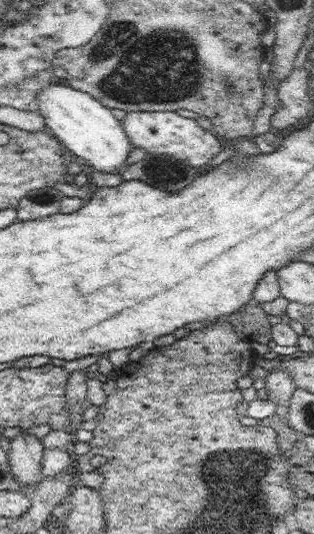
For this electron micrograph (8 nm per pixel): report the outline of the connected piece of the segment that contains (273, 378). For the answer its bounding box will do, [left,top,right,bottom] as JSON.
[266,369,296,423]

